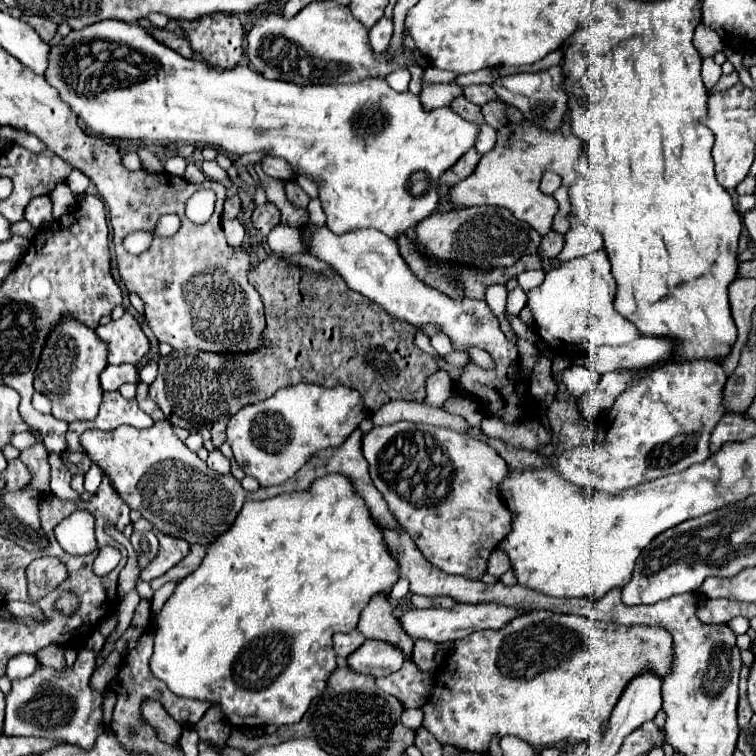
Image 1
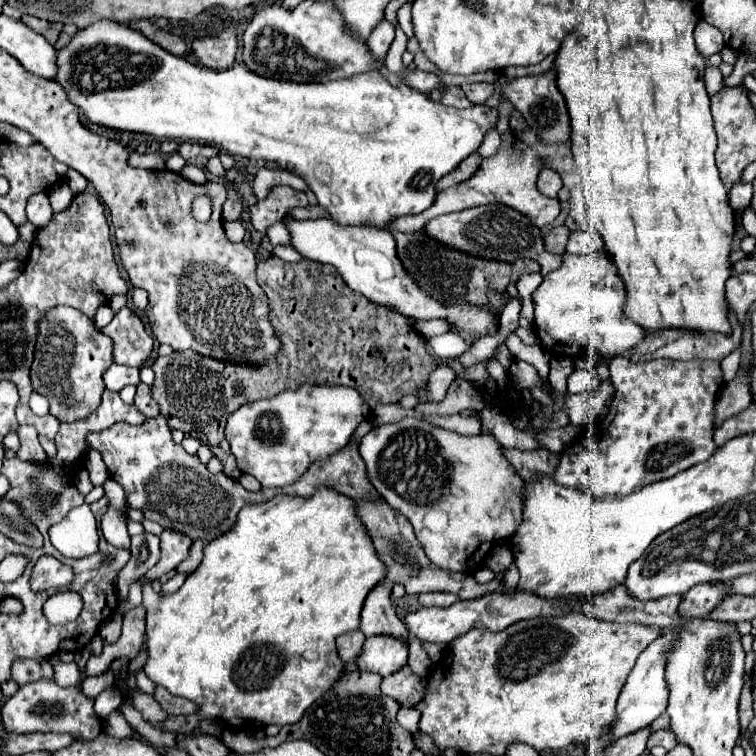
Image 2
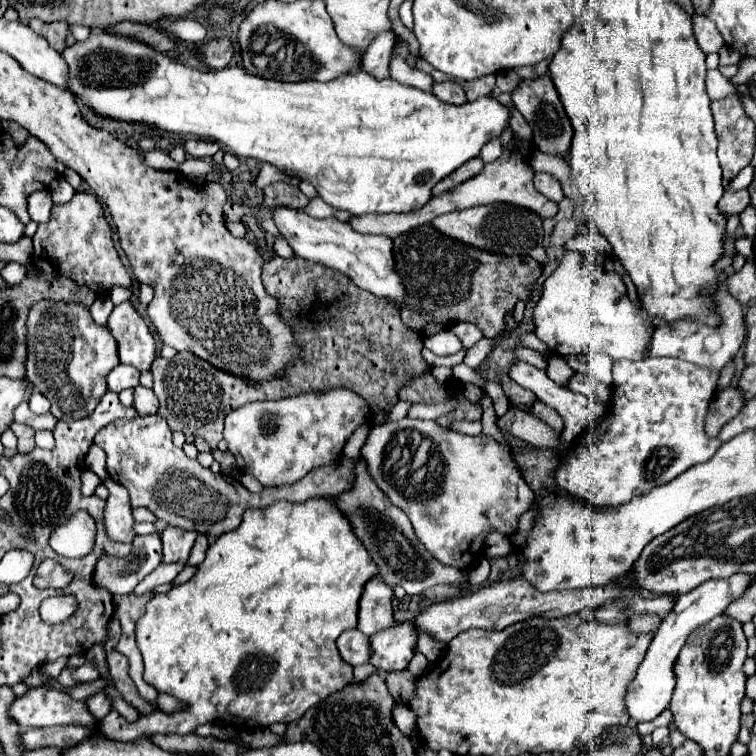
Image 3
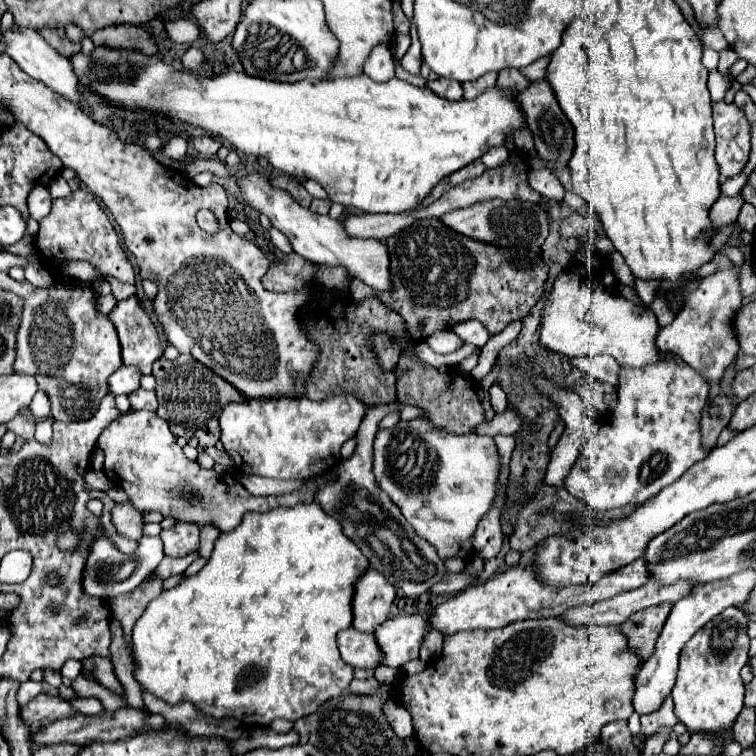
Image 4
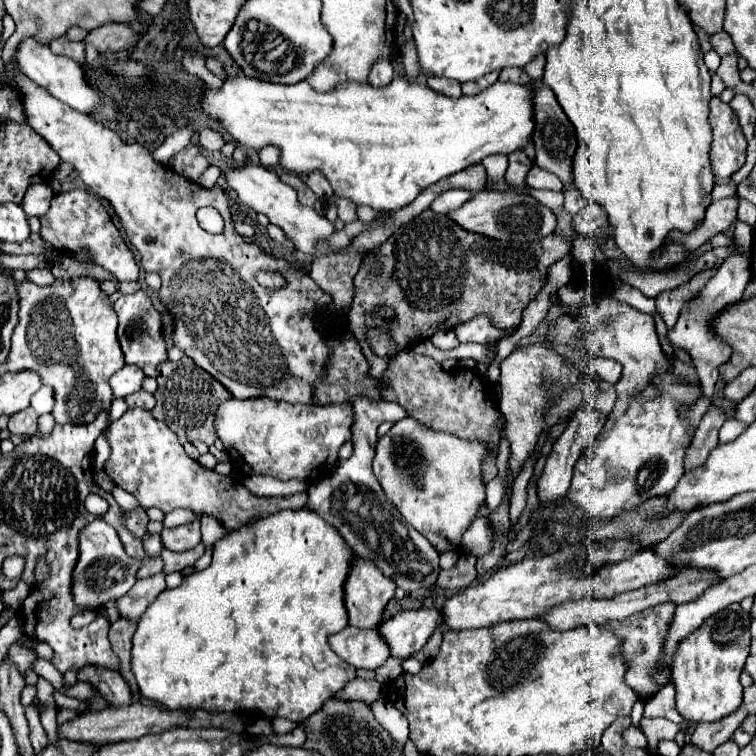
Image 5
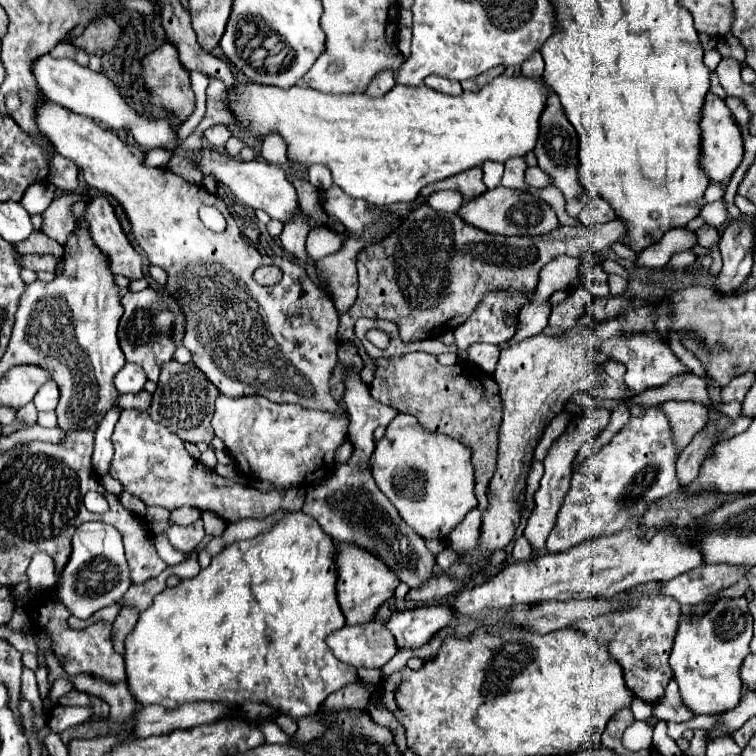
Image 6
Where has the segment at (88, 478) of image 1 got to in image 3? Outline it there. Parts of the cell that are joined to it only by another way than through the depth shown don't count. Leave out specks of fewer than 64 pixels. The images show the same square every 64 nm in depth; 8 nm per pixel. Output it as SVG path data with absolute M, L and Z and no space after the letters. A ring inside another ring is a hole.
M92 446L90 448L90 452L88 452L88 456L86 456L86 466L92 470L92 472L96 472L102 480L106 480L106 454L104 454L104 450L102 448L98 448L98 446Z

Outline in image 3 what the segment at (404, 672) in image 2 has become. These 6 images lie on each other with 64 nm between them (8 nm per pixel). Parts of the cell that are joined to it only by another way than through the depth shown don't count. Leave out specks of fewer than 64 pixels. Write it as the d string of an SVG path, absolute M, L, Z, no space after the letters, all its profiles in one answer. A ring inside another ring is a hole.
M402 670L402 672L394 672L394 674L388 674L386 678L386 684L388 684L388 690L392 692L392 696L398 700L398 702L408 702L412 692L414 692L414 676L408 672L408 670Z

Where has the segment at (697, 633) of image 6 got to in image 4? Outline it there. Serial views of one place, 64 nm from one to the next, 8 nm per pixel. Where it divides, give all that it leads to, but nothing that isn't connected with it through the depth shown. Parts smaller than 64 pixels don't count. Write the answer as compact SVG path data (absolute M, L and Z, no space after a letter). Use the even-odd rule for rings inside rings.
M730 606L720 616L710 620L704 628L700 628L700 632L696 632L680 652L678 676L672 690L674 712L690 734L714 732L718 738L716 754L720 754L724 740L730 736L730 732L726 730L734 724L744 706L744 684L740 680L740 670L748 662L750 638L746 634L746 628L748 616L740 608Z

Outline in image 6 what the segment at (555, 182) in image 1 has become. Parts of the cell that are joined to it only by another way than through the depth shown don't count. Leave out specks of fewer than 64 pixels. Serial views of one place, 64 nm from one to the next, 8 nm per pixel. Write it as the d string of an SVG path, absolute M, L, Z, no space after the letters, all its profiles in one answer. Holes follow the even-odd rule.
M528 168L524 174L524 182L532 188L546 188L550 186L550 178L540 168Z

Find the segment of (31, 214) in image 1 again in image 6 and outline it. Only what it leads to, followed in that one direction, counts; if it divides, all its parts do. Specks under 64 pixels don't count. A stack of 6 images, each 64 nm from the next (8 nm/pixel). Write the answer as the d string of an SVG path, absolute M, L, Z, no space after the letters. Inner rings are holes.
M36 182L26 188L20 204L28 210L28 214L42 214L54 200L54 190L56 188L50 182Z

